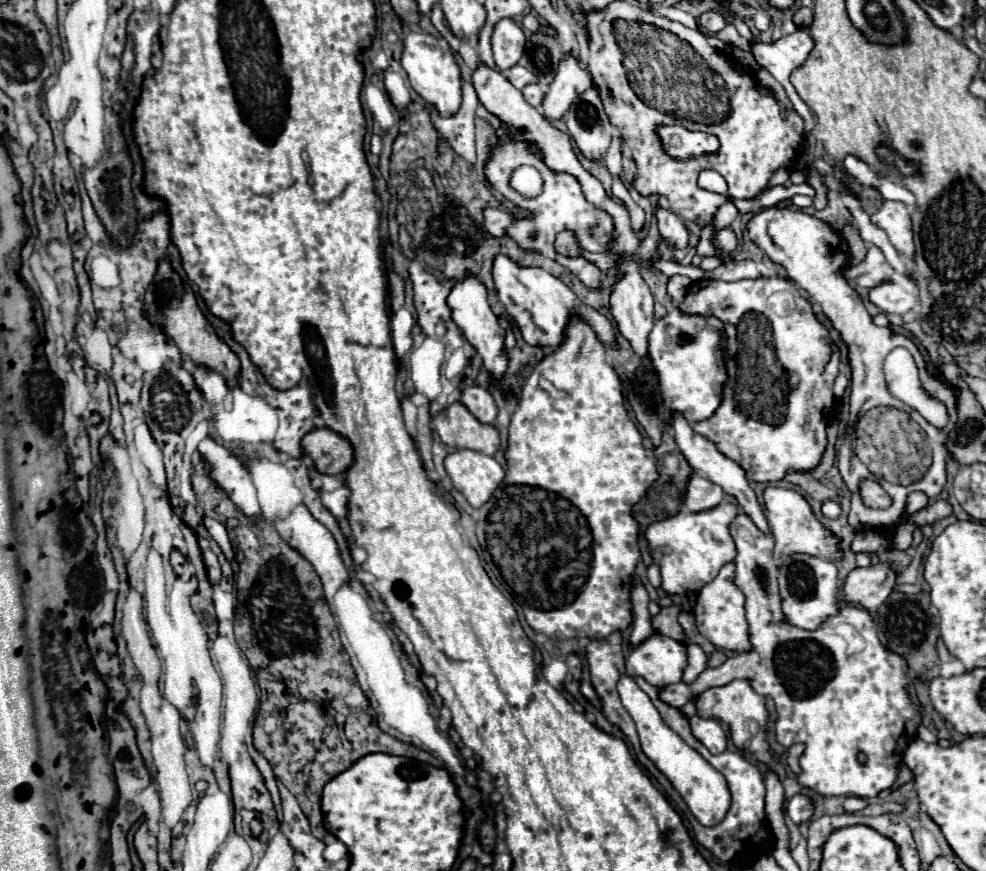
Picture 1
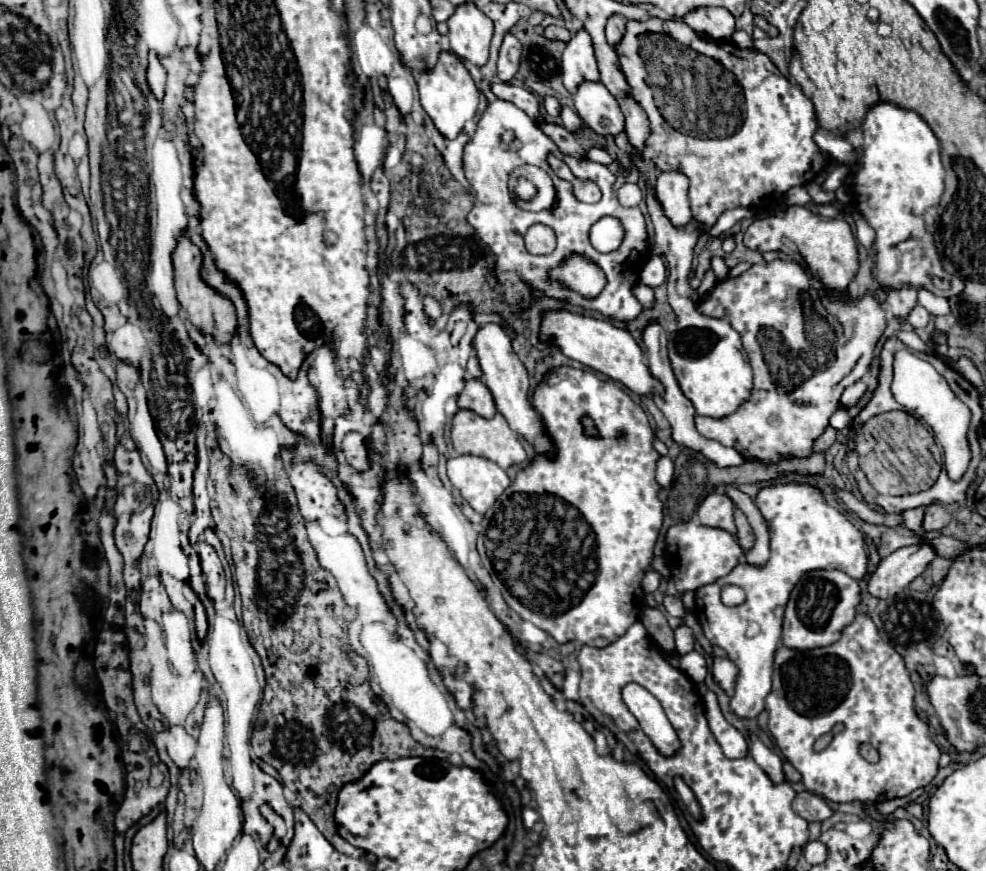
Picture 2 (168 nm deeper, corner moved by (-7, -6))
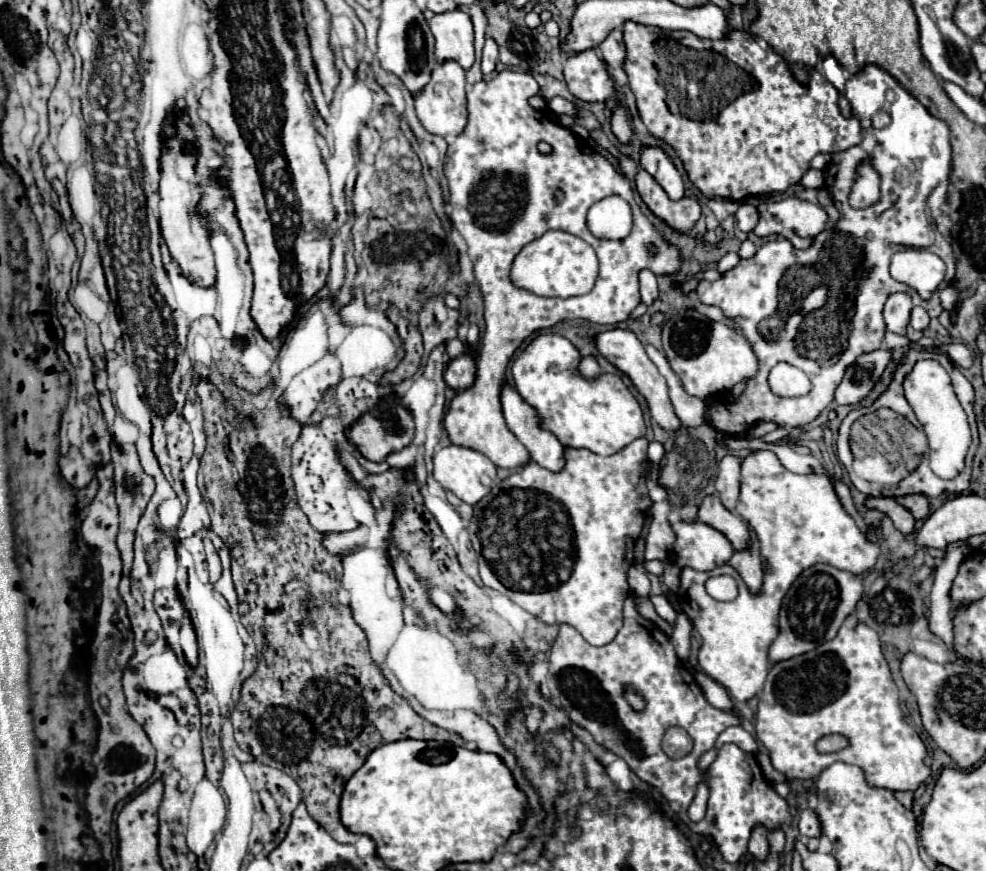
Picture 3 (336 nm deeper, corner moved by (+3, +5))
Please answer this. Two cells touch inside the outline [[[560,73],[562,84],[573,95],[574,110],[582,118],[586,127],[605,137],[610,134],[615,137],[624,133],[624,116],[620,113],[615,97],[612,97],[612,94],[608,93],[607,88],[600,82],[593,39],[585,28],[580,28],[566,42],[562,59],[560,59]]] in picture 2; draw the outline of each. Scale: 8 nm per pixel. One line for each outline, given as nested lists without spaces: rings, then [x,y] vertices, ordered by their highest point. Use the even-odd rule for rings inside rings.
[[[580,28],[566,42],[560,59],[562,84],[569,93],[585,80],[600,81],[593,39],[585,28]]]
[[[585,80],[572,95],[574,110],[586,127],[605,137],[624,133],[624,116],[619,104],[603,83]]]

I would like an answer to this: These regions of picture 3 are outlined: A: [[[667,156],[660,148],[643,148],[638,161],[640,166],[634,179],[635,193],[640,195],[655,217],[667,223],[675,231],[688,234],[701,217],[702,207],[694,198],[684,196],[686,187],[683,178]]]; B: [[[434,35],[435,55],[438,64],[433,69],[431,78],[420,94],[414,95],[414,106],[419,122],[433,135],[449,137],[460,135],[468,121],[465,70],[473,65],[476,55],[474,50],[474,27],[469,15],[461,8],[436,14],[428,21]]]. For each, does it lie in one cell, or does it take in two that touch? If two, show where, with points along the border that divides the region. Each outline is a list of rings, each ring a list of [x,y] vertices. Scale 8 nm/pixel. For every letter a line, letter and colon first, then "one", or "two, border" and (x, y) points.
A: two, border (639, 166), (652, 176), (670, 198), (679, 199), (684, 196)
B: two, border (438, 62), (451, 59), (464, 70)

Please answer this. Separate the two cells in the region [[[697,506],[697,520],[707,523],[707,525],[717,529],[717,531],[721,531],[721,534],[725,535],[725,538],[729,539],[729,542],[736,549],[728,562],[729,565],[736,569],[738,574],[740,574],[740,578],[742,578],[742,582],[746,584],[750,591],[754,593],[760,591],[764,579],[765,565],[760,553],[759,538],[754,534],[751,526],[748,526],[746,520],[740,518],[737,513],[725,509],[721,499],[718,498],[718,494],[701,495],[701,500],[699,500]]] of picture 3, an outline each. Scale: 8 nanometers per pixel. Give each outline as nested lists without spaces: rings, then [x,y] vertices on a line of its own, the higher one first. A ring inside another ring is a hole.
[[[718,494],[701,495],[697,503],[697,520],[721,531],[729,539],[736,550],[744,550],[749,546],[748,524],[737,513],[725,509]]]
[[[748,526],[749,546],[744,550],[735,550],[729,560],[750,591],[760,591],[764,579],[765,565],[760,553],[760,543],[751,526]]]

